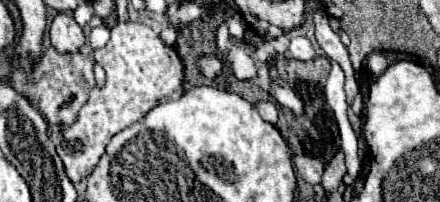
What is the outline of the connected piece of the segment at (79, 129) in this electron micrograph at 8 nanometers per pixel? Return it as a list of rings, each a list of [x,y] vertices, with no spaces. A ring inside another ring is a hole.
[[[119,22],[111,30],[111,40],[95,50],[95,62],[103,66],[107,80],[103,88],[93,88],[91,96],[81,110],[81,116],[73,128],[63,132],[51,132],[51,140],[61,156],[71,182],[91,174],[95,164],[105,152],[109,140],[123,128],[139,122],[163,96],[171,96],[183,82],[183,62],[173,46],[161,42],[161,38],[145,24]]]

